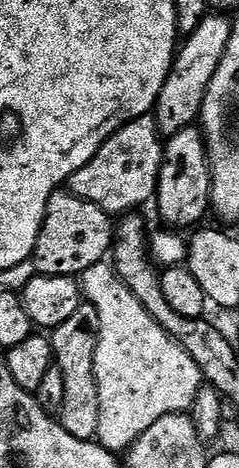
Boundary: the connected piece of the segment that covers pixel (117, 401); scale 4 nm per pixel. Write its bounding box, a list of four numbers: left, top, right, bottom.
[78,261,202,452]

